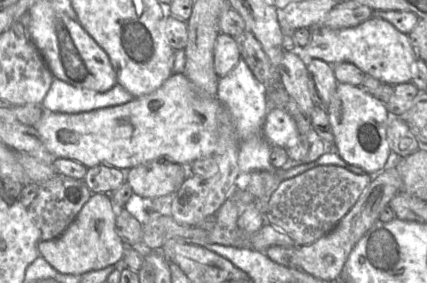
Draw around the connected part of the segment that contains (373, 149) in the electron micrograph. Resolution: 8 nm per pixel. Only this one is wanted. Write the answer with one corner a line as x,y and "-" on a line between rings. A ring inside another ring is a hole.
338,82
326,112
336,151
342,159
361,167
370,175
376,175
390,165
393,158
387,137
390,112
384,103
363,91
360,86

